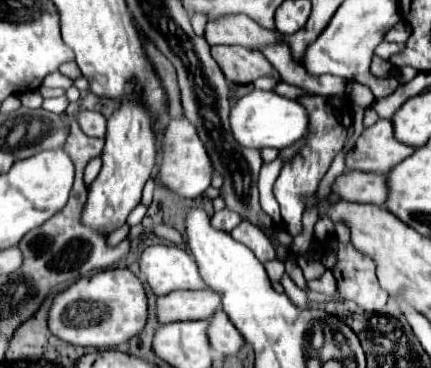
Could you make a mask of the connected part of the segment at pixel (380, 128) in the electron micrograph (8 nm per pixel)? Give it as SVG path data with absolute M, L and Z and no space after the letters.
M378 119L374 125L364 127L354 147L346 153L346 167L386 175L390 167L404 161L412 151L414 147L394 139L392 123L388 119Z

